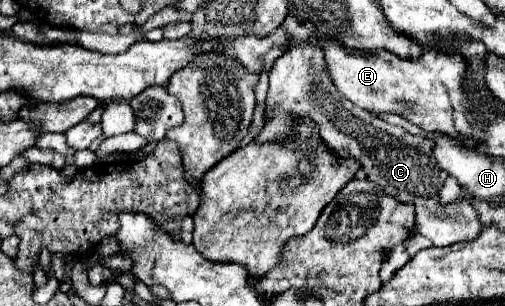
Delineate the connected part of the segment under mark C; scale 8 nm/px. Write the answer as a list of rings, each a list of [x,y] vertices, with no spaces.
[[[317,42],[291,44],[283,56],[279,56],[269,72],[269,92],[267,104],[281,106],[287,112],[295,112],[301,118],[317,124],[321,138],[339,154],[357,160],[367,174],[367,180],[377,184],[385,194],[413,204],[415,208],[415,232],[429,238],[433,246],[451,246],[455,242],[473,240],[483,224],[477,220],[477,210],[469,200],[455,200],[449,204],[439,202],[439,190],[447,174],[437,168],[431,156],[429,142],[425,138],[405,132],[401,126],[393,126],[357,108],[353,102],[341,98],[333,80],[329,80],[329,70],[325,68],[325,52]]]

